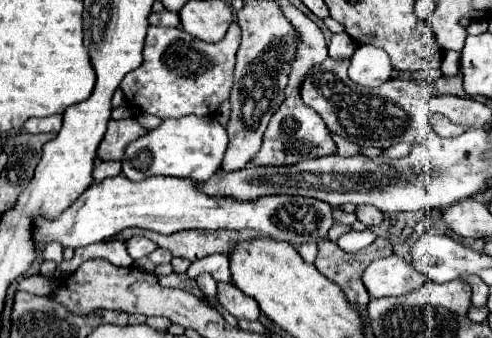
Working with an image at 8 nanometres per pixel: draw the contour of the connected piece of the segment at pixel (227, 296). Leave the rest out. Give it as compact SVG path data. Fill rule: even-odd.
M217 283L217 301L223 309L227 309L235 319L259 319L259 307L257 301L251 297L245 297L245 293L237 291L231 283Z

